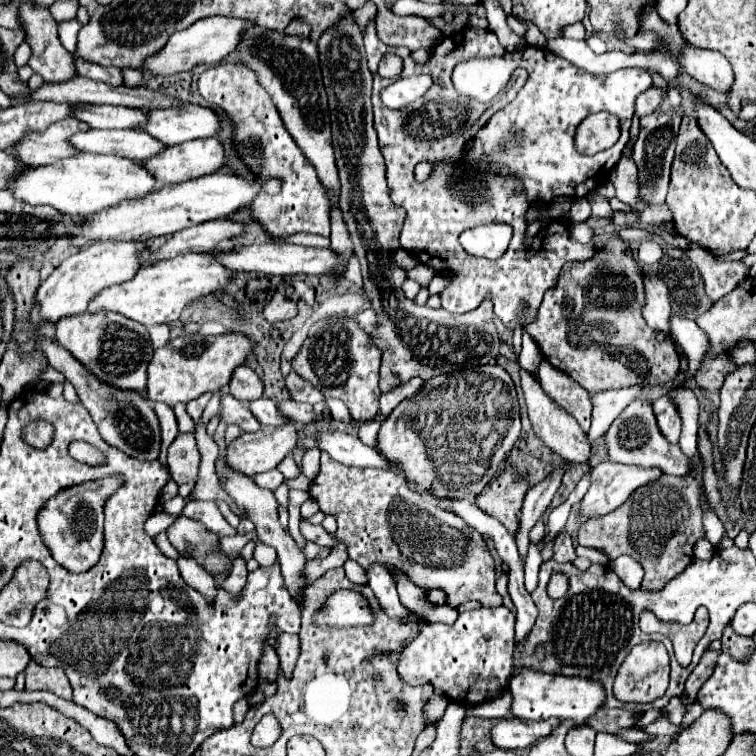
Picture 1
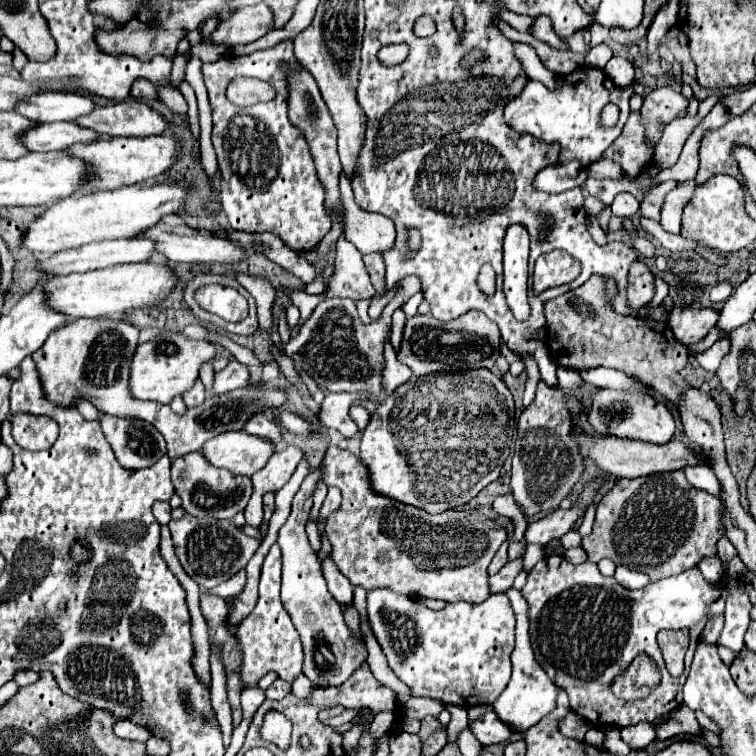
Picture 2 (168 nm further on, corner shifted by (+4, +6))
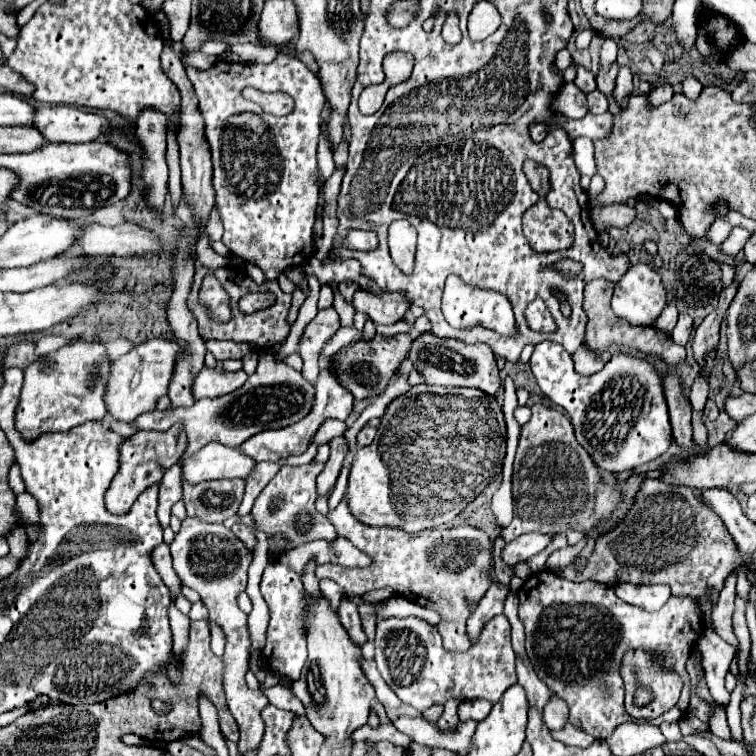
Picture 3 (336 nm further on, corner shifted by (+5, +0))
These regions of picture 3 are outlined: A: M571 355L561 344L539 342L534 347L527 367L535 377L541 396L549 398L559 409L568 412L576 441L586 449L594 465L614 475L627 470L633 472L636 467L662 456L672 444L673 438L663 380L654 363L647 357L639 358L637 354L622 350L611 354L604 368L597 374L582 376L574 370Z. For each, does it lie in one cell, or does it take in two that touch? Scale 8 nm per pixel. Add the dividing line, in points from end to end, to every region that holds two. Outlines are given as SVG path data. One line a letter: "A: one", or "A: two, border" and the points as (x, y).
A: one

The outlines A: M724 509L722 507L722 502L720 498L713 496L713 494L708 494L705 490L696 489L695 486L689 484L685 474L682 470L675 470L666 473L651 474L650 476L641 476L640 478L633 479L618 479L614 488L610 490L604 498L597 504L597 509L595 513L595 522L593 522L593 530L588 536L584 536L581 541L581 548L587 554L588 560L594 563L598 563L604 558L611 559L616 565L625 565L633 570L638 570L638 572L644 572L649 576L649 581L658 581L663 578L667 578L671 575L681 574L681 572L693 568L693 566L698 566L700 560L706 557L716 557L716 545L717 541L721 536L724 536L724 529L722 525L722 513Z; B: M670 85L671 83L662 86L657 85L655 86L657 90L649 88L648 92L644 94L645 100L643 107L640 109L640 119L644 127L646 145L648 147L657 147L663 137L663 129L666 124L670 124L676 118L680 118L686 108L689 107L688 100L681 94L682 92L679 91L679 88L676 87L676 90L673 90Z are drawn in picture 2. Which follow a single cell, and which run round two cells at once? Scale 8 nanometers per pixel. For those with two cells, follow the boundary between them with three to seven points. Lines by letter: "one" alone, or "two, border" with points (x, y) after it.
A: one
B: one

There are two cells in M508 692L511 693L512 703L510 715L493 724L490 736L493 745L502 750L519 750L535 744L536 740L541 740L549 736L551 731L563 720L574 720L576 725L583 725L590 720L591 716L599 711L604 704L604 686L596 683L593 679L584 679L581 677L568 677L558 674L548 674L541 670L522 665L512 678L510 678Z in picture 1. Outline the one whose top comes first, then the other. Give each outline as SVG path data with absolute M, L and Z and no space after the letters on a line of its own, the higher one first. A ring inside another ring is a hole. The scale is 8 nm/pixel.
M522 665L512 675L508 692L512 696L510 715L515 718L531 721L570 719L574 720L576 725L587 723L587 720L602 708L605 700L604 686L596 683L596 680L548 674L526 665Z
M509 715L493 724L490 736L493 745L502 750L519 750L527 748L535 744L536 740L541 740L545 736L549 736L551 731L560 724L560 720L548 719L542 721L531 721L526 719L515 718L513 715Z

